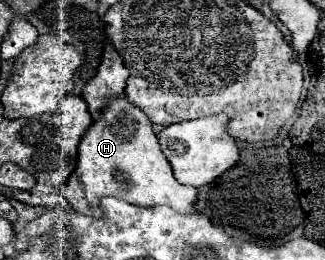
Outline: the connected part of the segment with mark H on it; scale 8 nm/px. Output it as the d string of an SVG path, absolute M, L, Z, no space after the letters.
M127 97L113 99L83 135L77 167L67 177L63 193L77 213L91 217L101 215L99 201L107 195L139 207L169 205L177 213L195 213L199 195L195 187L185 187L173 177L173 169L159 147L151 121Z

